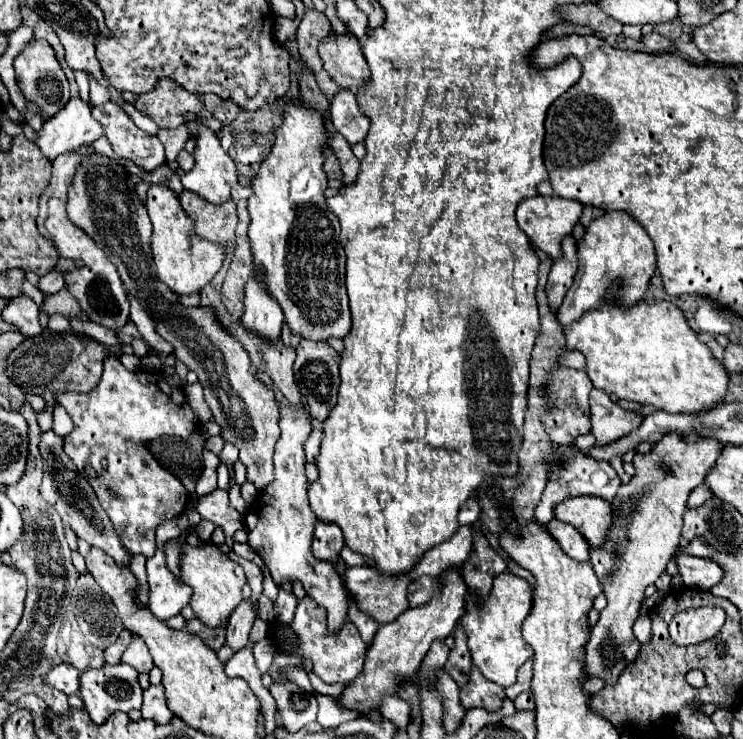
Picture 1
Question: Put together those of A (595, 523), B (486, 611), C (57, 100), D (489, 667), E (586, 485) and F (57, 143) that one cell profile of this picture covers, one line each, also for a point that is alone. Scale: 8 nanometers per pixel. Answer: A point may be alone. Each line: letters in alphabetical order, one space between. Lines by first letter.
A
B D
C
E
F

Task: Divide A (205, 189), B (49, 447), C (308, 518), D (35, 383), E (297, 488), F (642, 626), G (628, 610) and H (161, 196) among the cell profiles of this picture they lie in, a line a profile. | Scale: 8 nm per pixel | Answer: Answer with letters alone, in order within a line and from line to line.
A
B
C E
D
F
G
H

